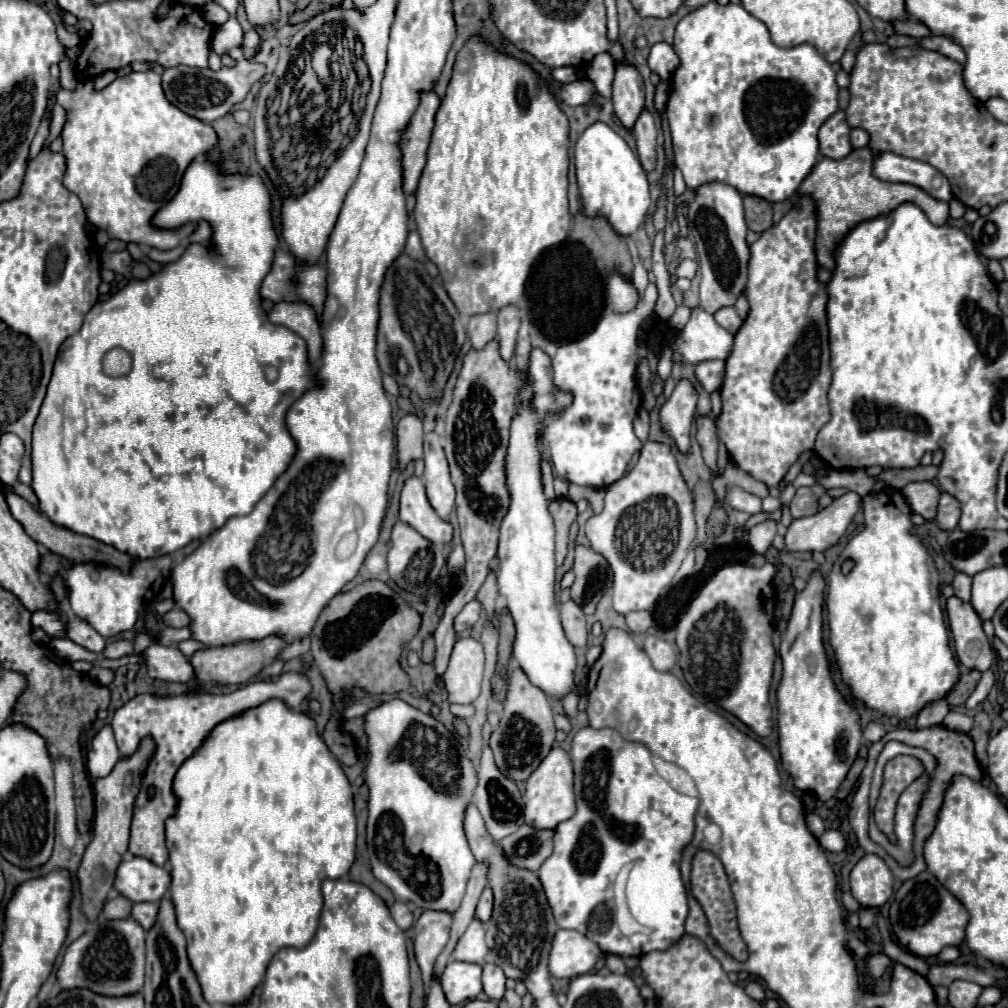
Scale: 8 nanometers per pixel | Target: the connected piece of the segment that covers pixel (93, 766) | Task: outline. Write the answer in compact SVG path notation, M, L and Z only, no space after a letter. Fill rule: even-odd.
M104 725L92 739L92 749L88 751L88 759L86 759L86 767L92 775L92 779L98 777L106 777L114 765L120 759L120 751L116 747L116 739L112 733L110 725Z

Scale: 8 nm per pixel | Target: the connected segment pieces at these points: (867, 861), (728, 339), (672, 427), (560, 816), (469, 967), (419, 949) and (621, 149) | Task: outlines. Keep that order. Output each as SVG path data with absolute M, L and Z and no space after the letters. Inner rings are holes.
M864 855L850 873L850 887L860 905L880 907L894 893L894 877L878 855Z
M694 309L686 327L672 341L674 361L700 363L706 359L726 359L732 351L734 337L724 331L710 313Z
M678 379L672 397L660 409L660 419L682 453L690 451L690 427L696 413L698 393L690 379Z
M552 747L552 751L544 757L540 767L526 781L524 799L526 799L524 801L526 803L526 809L524 809L526 823L536 827L536 829L554 829L560 821L566 821L576 813L572 761L570 761L570 755L564 749Z
M452 961L446 965L446 971L440 979L440 985L446 993L450 1005L458 1005L470 999L476 999L482 993L482 967L474 963Z
M424 911L414 923L414 953L422 969L422 977L428 983L432 979L432 967L436 957L448 943L452 925L452 913L448 911Z
M594 123L576 141L574 163L582 213L592 219L604 217L620 237L634 235L646 219L650 191L646 171L642 169L636 153L628 147L628 143L606 123Z

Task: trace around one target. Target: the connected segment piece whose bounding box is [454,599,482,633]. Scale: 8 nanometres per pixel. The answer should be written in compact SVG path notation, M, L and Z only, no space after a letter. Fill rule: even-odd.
M472 599L470 603L466 603L466 607L460 611L460 615L458 615L456 621L454 621L456 631L460 633L460 631L470 629L470 627L480 619L480 613L482 613L482 605L480 605L478 599Z

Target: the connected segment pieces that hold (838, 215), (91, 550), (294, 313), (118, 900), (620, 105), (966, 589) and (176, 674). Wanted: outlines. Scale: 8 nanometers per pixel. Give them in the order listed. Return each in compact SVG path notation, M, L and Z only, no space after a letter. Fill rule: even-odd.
M860 147L854 149L848 157L836 161L822 157L816 167L808 173L808 177L802 181L796 197L812 197L816 205L816 263L828 271L834 269L834 249L838 243L844 239L844 235L856 227L858 223L884 215L892 209L896 209L900 203L912 201L916 203L934 225L946 225L949 219L949 203L938 201L930 197L926 191L922 191L916 185L908 183L890 183L890 181L880 181L872 175L872 149L870 147Z
M4 491L4 497L6 497L6 503L10 507L10 513L12 517L24 527L24 531L36 541L36 543L42 543L46 549L50 549L52 553L64 557L64 559L70 559L70 561L96 561L96 563L104 563L104 565L116 565L120 569L128 569L132 565L132 557L128 557L126 553L120 553L116 551L114 547L110 545L104 545L100 543L98 539L92 539L88 535L80 535L80 533L74 533L66 527L60 527L60 525L54 525L44 513L40 513L38 509L34 509L28 501L24 501L22 497L18 497L14 491Z
M276 303L270 311L270 321L288 327L308 343L308 359L316 363L322 353L322 335L316 313L306 303Z
M116 895L114 899L108 899L102 907L102 915L106 919L126 919L130 917L130 909L132 909L132 903L122 897L122 895Z
M630 63L616 65L614 77L614 113L626 129L634 129L636 115L644 111L644 83L640 73Z
M956 573L952 587L954 587L954 593L956 593L958 599L962 599L962 601L970 601L970 597L972 597L972 595L970 595L970 587L972 587L972 577L970 577L970 575Z
M152 643L146 651L142 651L142 657L148 675L154 679L170 683L190 683L196 677L192 665L178 651L178 647L164 647L160 643Z

